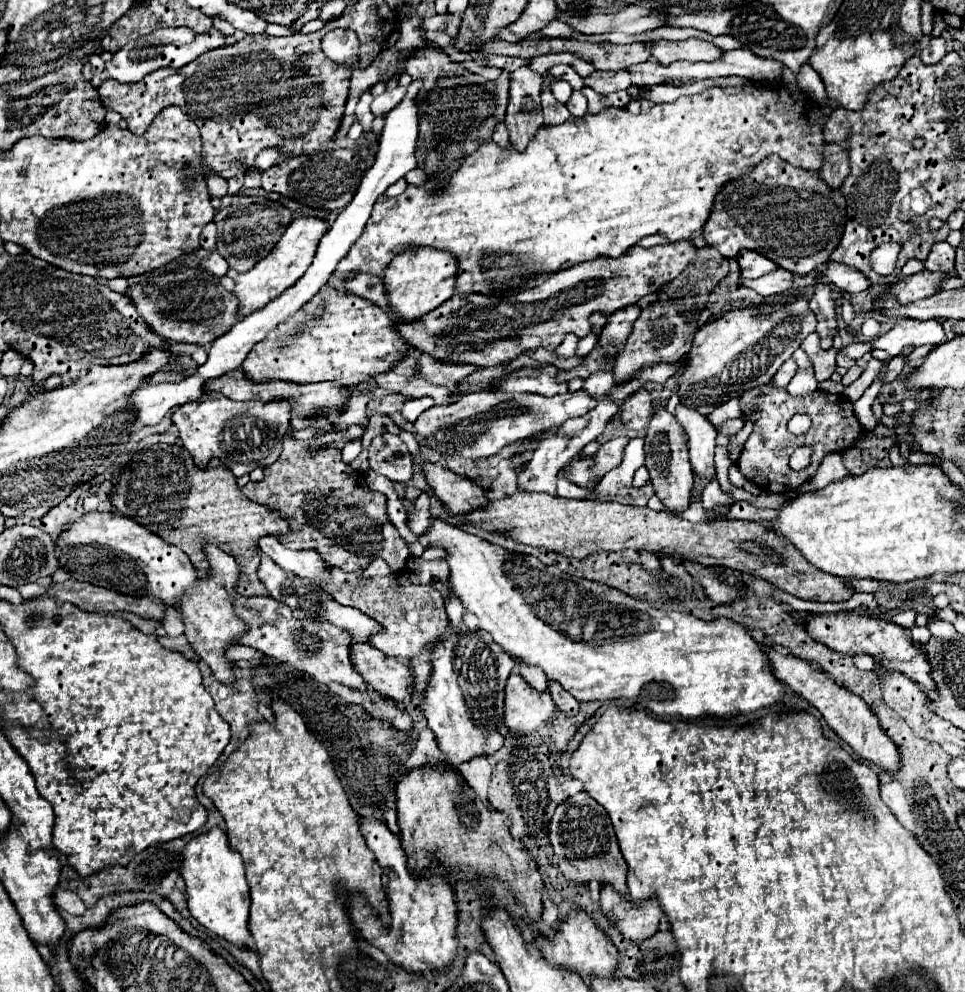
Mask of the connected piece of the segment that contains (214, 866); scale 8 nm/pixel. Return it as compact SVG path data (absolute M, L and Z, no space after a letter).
M215 826L185 846L181 876L187 884L187 906L191 916L203 924L213 934L225 938L233 946L247 950L249 948L249 886L243 872L243 860L229 846L227 834L223 828Z

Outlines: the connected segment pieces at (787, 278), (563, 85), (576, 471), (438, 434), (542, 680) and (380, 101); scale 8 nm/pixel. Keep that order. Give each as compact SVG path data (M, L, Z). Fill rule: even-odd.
M775 270L773 274L765 274L755 280L741 280L747 288L753 288L761 296L771 294L787 294L793 288L793 274L789 270Z
M555 80L555 82L551 84L551 92L553 92L553 96L555 96L561 104L565 104L565 102L569 100L573 88L565 80Z
M575 456L573 458L573 464L571 464L571 470L567 472L567 480L569 482L575 482L579 486L587 486L587 488L593 488L597 482L595 482L595 476L589 474L589 464L591 464L591 458L585 456Z
M489 392L489 394L467 394L455 404L433 406L425 410L413 424L421 446L439 452L445 460L449 456L483 458L497 454L503 446L529 438L531 434L557 430L565 420L585 414L593 408L593 398L579 392L567 392L559 396L541 396L527 392Z
M519 664L519 672L521 672L521 676L525 678L525 682L527 682L531 688L535 688L535 690L539 690L539 692L547 692L549 680L545 678L545 674L541 674L541 670Z
M397 86L395 90L387 90L371 102L371 112L373 114L387 114L403 100L403 96L405 96L405 88L401 88L401 86Z

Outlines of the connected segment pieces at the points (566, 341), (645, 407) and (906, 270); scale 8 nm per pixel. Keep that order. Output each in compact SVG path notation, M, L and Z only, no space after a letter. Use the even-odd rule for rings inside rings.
M567 334L563 338L563 342L553 350L553 354L559 358L573 358L573 356L577 356L577 342L579 342L579 338L575 334Z
M641 386L621 402L619 420L627 430L641 432L651 420L651 394Z
M911 259L909 260L901 269L899 276L897 277L898 280L904 278L905 276L913 275L917 272L920 272L924 269L923 262L918 259Z

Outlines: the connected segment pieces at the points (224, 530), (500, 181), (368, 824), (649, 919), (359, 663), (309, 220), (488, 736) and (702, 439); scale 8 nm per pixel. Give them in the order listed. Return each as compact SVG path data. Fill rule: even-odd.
M153 444L139 450L121 472L119 486L113 496L113 506L143 528L157 526L155 534L165 542L181 548L203 574L209 574L209 562L201 542L217 544L227 554L233 554L239 562L239 594L269 596L265 584L257 578L259 550L253 542L263 536L285 536L291 532L291 528L277 512L243 496L235 484L235 476L227 468L215 468L215 464L211 464L207 470L201 470L195 466L185 448L175 444ZM193 526L197 526L197 536L185 536L185 532L189 532Z
M751 82L743 88L707 88L701 94L695 96L683 96L677 102L671 104L657 104L647 112L641 114L631 114L627 108L615 108L609 106L597 114L585 114L581 118L571 116L567 122L559 124L559 126L541 126L541 130L537 132L537 138L527 146L525 152L517 152L511 146L507 150L499 150L499 146L495 142L485 142L481 144L473 154L467 156L467 160L459 166L457 172L451 174L449 182L443 188L437 190L427 190L425 186L413 186L409 184L407 190L395 198L389 198L385 194L381 194L373 206L371 218L365 226L365 232L359 236L359 240L351 246L351 250L347 252L347 256L337 264L333 276L331 276L331 284L335 286L343 286L347 280L353 280L359 274L371 274L371 276L381 276L385 272L385 268L389 266L389 262L405 252L407 248L435 248L435 250L445 250L451 252L457 260L459 266L459 274L455 278L455 292L479 292L479 294L511 294L511 292L519 292L525 288L533 288L539 286L549 274L569 268L573 264L579 262L587 262L593 260L597 256L609 256L609 258L617 258L621 256L629 246L635 246L643 236L649 234L665 234L669 238L669 242L681 242L687 240L693 232L701 230L703 224L709 218L709 210L713 208L713 198L717 194L717 190L725 184L725 180L729 178L737 178L745 172L749 172L757 162L761 162L763 158L771 156L771 154L779 154L783 160L787 160L793 166L805 168L805 170L817 170L823 164L821 158L821 146L823 146L823 138L821 138L821 126L825 124L825 118L815 114L815 106L803 102L803 98L793 98L781 82Z
M367 818L361 820L359 826L363 828L365 842L369 850L375 854L377 864L383 870L383 890L389 902L391 922L389 926L381 926L377 918L373 918L371 906L365 906L361 898L353 900L349 912L353 914L353 924L363 934L363 938L383 950L387 958L401 966L411 974L425 974L425 972L447 972L455 954L457 954L457 906L453 900L453 888L447 879L438 871L430 870L427 874L413 876L407 868L407 856L401 848L399 838L379 820Z
M611 886L601 888L599 904L603 916L621 932L625 940L635 944L651 938L659 928L659 920L663 918L657 900L649 900L641 908L635 908L629 896L617 894Z
M351 644L353 668L363 680L381 696L391 698L397 704L409 704L413 698L415 676L411 668L377 652L369 644Z
M299 216L295 218L285 234L281 236L281 240L275 244L275 248L261 260L257 262L249 272L245 274L237 274L235 270L229 270L227 274L237 282L235 286L235 294L239 298L239 316L247 316L253 310L265 306L269 300L277 298L277 294L281 294L285 288L293 286L309 268L309 264L313 262L315 250L319 240L323 238L323 234L327 232L329 224L325 218L315 218L315 216Z
M463 626L451 630L433 648L431 664L433 674L421 710L427 716L445 762L457 768L475 756L495 754L505 740L499 726L505 714L505 682L515 660L509 658L509 654L501 654L501 648L483 630L469 630Z
M681 404L677 406L675 418L687 436L689 460L695 474L699 474L705 480L711 480L715 476L713 454L715 454L715 438L717 438L713 424L707 420L707 416Z

